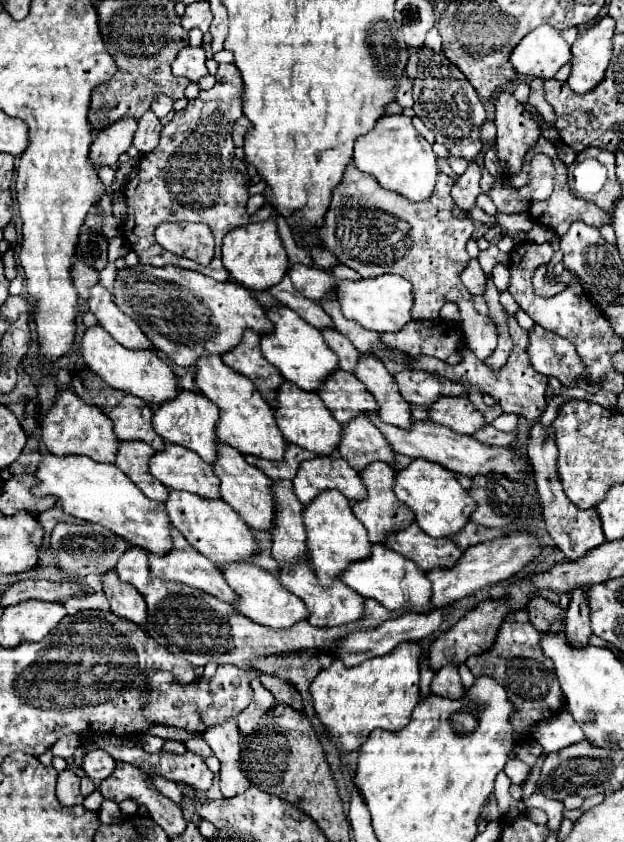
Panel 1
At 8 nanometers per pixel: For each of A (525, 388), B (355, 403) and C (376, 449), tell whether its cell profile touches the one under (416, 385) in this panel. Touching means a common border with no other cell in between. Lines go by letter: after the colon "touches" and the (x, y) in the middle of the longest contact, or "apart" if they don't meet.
A: touches (441, 376)
B: apart
C: apart

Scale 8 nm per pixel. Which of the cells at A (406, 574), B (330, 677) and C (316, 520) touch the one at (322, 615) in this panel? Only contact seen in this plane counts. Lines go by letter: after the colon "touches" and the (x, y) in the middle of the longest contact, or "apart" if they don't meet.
A: touches (351, 588)
B: apart
C: touches (317, 579)

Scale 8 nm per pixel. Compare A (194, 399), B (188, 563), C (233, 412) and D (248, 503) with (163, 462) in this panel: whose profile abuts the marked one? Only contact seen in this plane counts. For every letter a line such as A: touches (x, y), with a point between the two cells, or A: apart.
A: touches (192, 451)
B: apart
C: apart
D: touches (219, 480)

